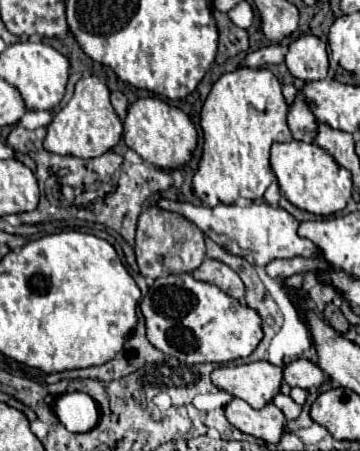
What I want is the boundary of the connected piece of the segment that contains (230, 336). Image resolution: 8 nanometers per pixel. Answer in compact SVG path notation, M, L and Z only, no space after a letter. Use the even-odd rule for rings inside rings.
M165 275L155 279L149 293L141 299L147 323L147 339L165 355L183 363L227 363L249 357L263 339L261 315L229 297L211 283L197 281L193 275Z

